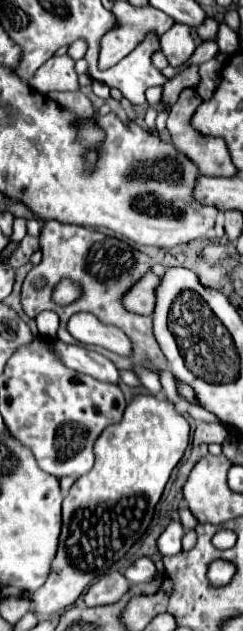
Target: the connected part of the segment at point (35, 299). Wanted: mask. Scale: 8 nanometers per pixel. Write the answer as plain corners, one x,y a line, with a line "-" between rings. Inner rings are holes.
47,221
43,225
39,243
41,243
43,259
41,259
41,263
37,267
33,267
29,271
29,275
23,281
23,291
21,291
23,311
33,319
41,311
53,309
61,319
57,339
63,341
63,343
71,343
71,345
75,343
75,339
65,329
69,317
73,313
79,313
79,311
89,311
95,317
99,317
103,323
117,325
119,329
123,329
129,335
129,339
133,341
133,355
123,359
123,357
119,357
119,355
115,355
115,353
111,353
111,351
107,351
103,347
97,347
97,345
91,345
89,349
95,349
101,355
105,355
107,359
111,359
117,365
119,371
135,371
137,367
145,367
151,373
167,371
167,363
165,363
163,353
159,351
159,345
155,343
155,337
153,337
153,331
151,331
151,323
153,323
151,317
131,313
123,305
123,297
127,295
127,291
145,273
151,271
153,259
147,257
145,253
141,253
139,249
133,249
125,241
119,241
115,237
107,237
107,235
103,235
99,231
85,229
85,227
79,227
79,225
63,225
59,221
-
63,277
75,279
75,281
79,281
83,285
83,297
79,301
75,301
73,305
65,305
65,307
55,305
51,301
51,291
53,291
55,283
59,279
63,279

